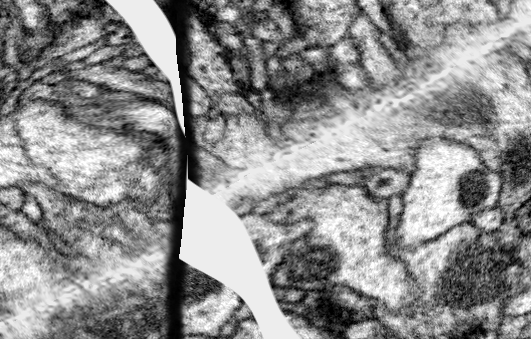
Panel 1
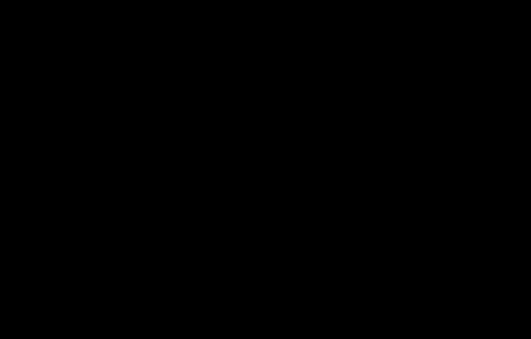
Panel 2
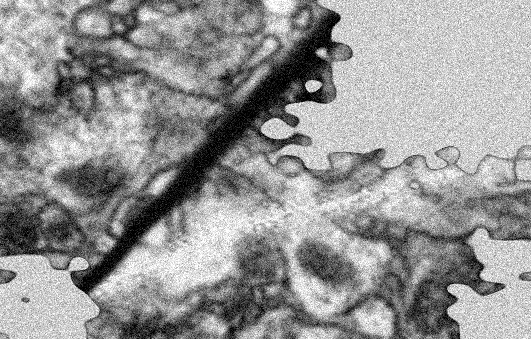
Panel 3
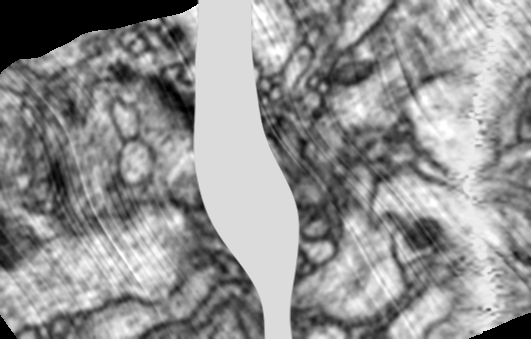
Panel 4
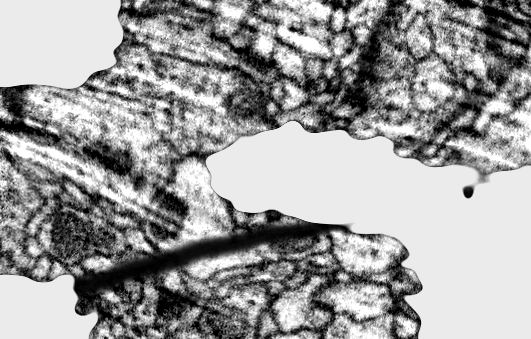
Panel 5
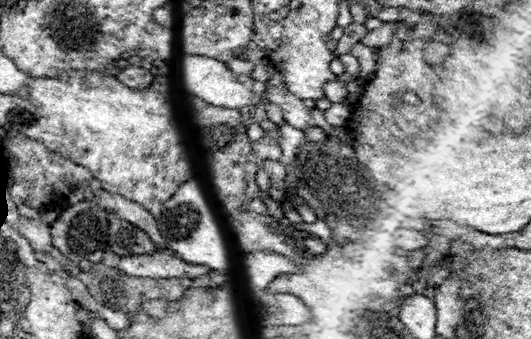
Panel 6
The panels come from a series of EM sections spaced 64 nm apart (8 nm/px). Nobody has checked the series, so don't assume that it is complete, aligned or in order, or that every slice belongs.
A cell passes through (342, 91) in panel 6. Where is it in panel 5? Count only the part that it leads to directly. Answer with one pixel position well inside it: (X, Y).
(341, 44)

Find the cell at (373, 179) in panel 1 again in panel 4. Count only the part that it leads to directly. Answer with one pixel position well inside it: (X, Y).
(402, 152)

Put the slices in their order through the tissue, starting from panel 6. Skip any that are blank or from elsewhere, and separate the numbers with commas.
6, 4, 5, 3, 1

